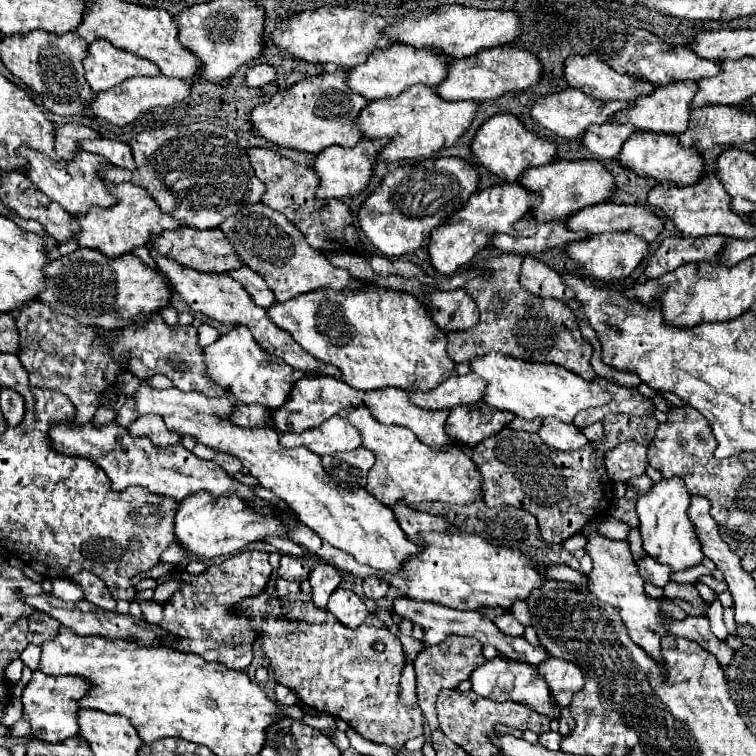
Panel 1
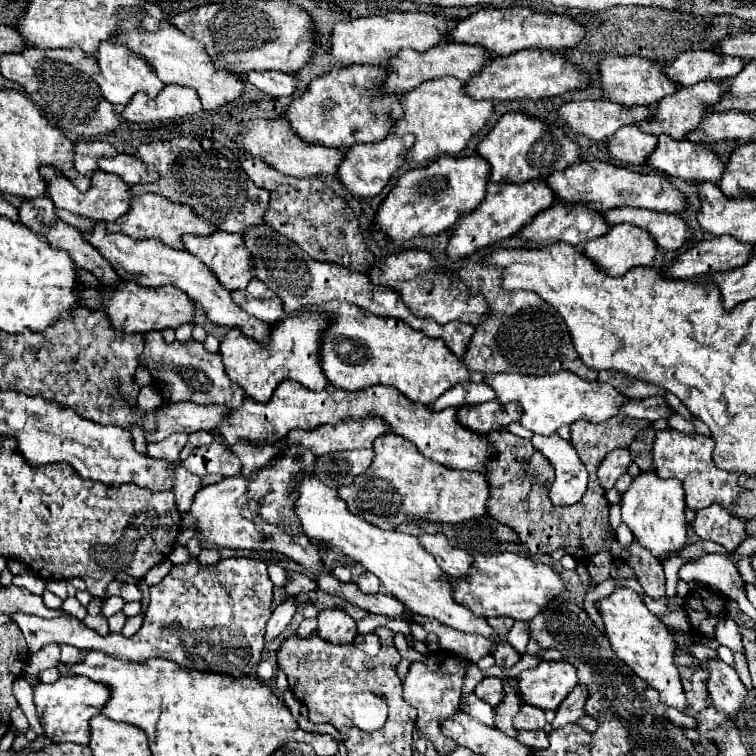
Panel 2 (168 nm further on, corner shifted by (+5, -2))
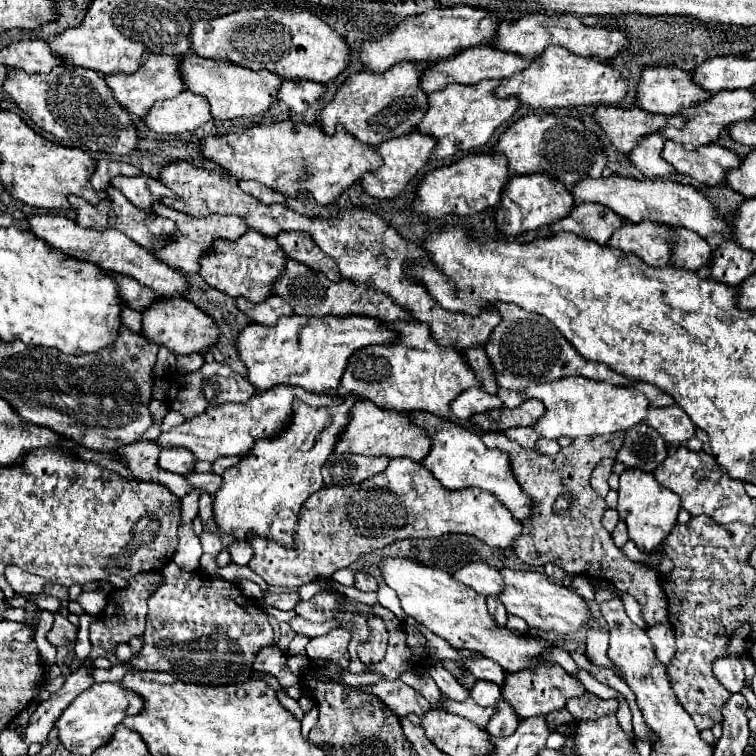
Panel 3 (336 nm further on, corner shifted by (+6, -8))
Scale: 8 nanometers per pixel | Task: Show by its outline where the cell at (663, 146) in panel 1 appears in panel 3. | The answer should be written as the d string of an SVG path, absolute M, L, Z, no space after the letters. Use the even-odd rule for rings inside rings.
M673 141L665 143L663 159L669 159L677 173L689 175L707 187L723 183L727 171L741 165L741 157L735 151L723 149L719 145L705 145L695 151L687 151Z

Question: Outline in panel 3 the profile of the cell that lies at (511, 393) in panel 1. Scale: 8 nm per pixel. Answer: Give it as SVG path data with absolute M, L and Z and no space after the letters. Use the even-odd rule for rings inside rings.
M563 377L553 383L537 385L537 393L523 391L525 399L537 397L545 405L545 415L537 421L535 431L547 439L559 437L595 437L615 431L627 431L645 421L649 401L639 389L617 387L607 381L593 381L585 377Z

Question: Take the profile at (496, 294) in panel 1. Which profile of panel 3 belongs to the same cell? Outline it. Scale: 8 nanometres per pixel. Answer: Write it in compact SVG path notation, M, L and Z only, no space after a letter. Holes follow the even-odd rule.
M495 303L495 307L501 313L501 323L495 327L489 343L485 345L485 351L495 367L497 385L511 389L511 391L523 391L529 385L537 383L549 383L557 381L561 377L587 377L597 381L609 381L613 385L633 385L639 383L637 379L629 379L623 375L617 375L613 369L605 367L603 363L589 363L587 359L581 359L577 351L561 337L557 327L549 323L549 319L527 313L511 303Z

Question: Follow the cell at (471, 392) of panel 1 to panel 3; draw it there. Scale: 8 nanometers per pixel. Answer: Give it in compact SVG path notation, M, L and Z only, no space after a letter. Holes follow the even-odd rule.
M473 387L473 389L463 391L451 403L453 415L457 415L459 419L469 419L469 417L473 417L477 413L491 411L491 409L501 409L501 407L503 407L503 401L499 397L495 397L495 395L489 395L481 387Z

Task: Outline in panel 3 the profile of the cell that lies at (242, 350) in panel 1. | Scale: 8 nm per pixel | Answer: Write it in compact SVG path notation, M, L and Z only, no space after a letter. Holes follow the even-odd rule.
M365 315L347 317L283 317L275 327L249 323L239 339L237 351L241 361L249 369L249 381L259 391L267 391L275 385L295 385L309 393L333 393L347 367L349 357L361 347L393 343L397 331L387 329L379 319Z

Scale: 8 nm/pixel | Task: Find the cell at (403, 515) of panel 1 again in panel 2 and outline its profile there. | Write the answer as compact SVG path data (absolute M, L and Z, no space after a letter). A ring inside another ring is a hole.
M442 533L420 535L418 541L430 555L434 555L440 569L446 575L454 575L454 577L468 575L468 569L472 565L472 555L468 555L466 551L462 551L458 547L452 547L450 541L446 541L446 537L442 537Z

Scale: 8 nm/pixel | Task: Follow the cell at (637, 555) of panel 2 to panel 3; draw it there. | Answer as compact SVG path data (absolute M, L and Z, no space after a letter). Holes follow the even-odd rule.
M623 431L611 435L578 437L569 447L559 451L559 457L545 457L539 453L531 453L529 449L523 449L521 445L517 445L515 441L507 439L501 433L485 433L481 439L487 447L509 453L511 469L521 489L533 499L531 519L525 521L523 535L517 537L513 543L515 555L531 567L555 563L573 575L589 573L591 577L613 581L615 589L625 593L631 591L629 595L633 595L645 607L641 609L641 615L647 627L653 627L667 621L667 599L661 589L661 579L653 569L629 561L615 547L611 533L605 531L601 525L601 517L607 509L605 499L595 495L595 491L589 485L593 467L599 463L601 457L615 458L623 445L623 437L625 437ZM537 467L539 467L539 477L537 477ZM561 495L571 497L571 507L565 513L555 513L553 501Z

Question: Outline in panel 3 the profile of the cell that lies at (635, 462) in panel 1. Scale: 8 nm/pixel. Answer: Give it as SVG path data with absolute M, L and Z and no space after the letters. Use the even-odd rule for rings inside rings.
M601 459L601 461L595 465L593 473L591 473L591 487L595 489L595 493L597 493L599 497L605 497L605 495L609 493L607 477L609 477L609 473L611 473L613 463L615 463L613 459Z

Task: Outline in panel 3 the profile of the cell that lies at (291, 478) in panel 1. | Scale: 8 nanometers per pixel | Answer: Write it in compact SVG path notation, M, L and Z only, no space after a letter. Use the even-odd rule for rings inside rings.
M383 559L381 571L385 583L397 591L403 611L419 625L445 639L451 647L479 651L483 657L501 665L507 673L547 665L547 661L543 661L541 657L547 649L555 647L555 643L547 641L537 631L521 633L493 623L493 617L487 611L485 597L475 593L471 587L463 587L463 583L457 583L449 573L421 565L415 559Z

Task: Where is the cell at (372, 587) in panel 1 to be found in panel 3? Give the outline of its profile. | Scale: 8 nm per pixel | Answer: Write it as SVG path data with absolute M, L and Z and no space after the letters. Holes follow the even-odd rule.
M365 573L365 575L361 575L361 577L355 577L355 587L361 589L361 591L373 593L373 591L377 591L377 579L375 579L373 575Z

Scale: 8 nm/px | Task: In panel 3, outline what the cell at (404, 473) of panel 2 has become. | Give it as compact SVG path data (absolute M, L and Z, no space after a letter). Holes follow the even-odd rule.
M391 459L389 467L383 473L369 477L359 485L323 487L317 493L313 493L301 505L297 531L293 535L295 537L293 547L281 547L261 537L249 539L255 553L253 559L249 561L249 569L261 575L265 583L293 591L305 583L311 583L319 575L331 577L337 569L349 567L351 563L359 561L361 555L367 555L375 549L383 549L385 545L397 539L427 539L441 537L447 533L465 533L481 539L493 549L513 549L513 541L521 535L521 529L523 525L517 523L517 519L513 521L511 511L495 495L489 495L489 491L481 489L449 491L441 487L441 483L433 479L433 475L421 463L413 463L411 459Z

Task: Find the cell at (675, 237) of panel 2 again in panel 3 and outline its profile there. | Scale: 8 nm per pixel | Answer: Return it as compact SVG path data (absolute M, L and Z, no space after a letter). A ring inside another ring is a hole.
M679 227L675 229L677 229L677 245L673 247L673 263L681 269L691 269L691 271L707 267L715 249L697 233Z

